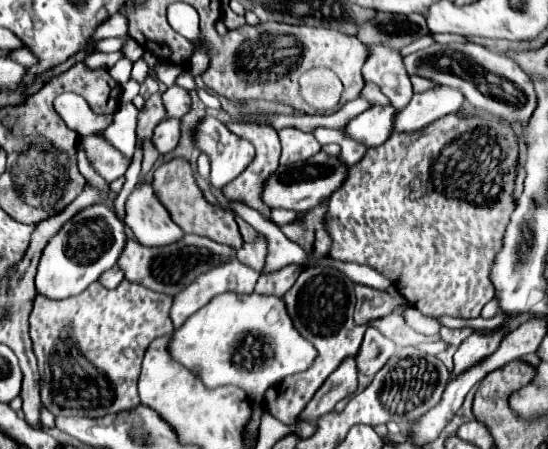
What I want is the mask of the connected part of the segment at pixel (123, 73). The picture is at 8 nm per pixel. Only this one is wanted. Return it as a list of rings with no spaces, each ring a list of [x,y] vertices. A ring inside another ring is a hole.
[[[118,60],[112,68],[110,68],[110,76],[118,82],[124,84],[130,78],[130,70],[132,70],[132,62],[130,60]]]

